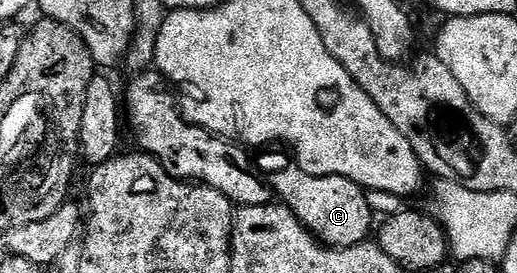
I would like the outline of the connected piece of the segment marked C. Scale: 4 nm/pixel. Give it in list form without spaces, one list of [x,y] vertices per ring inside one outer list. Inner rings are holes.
[[[290,167],[271,177],[271,188],[276,200],[286,205],[322,245],[331,249],[347,249],[370,240],[375,229],[375,214],[369,206],[366,190],[351,179],[316,177],[307,171]],[[369,232],[370,237],[369,237]]]

